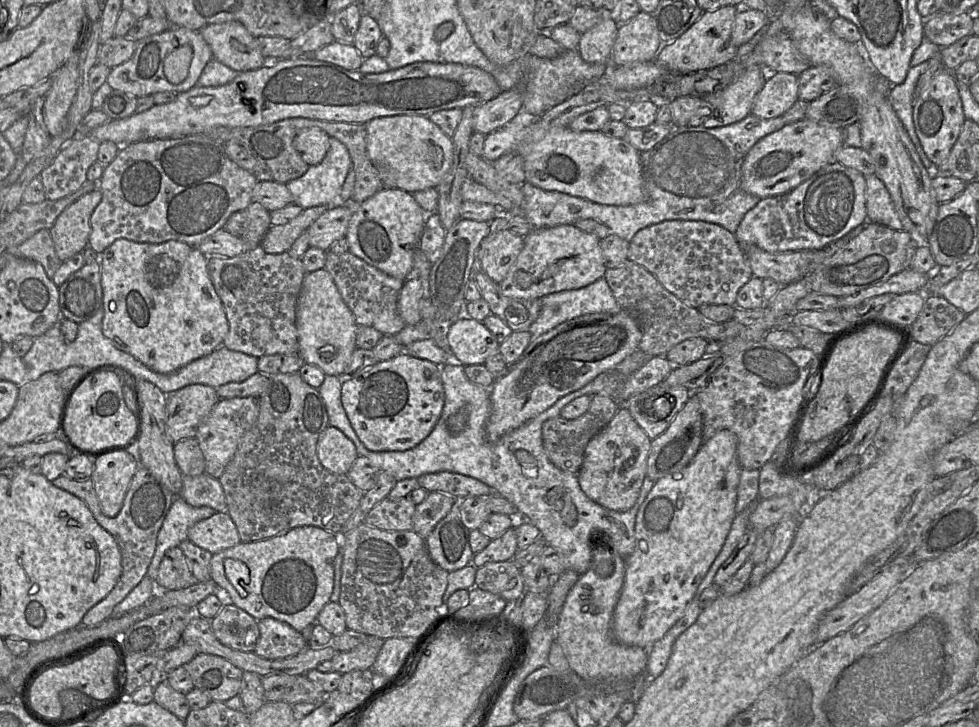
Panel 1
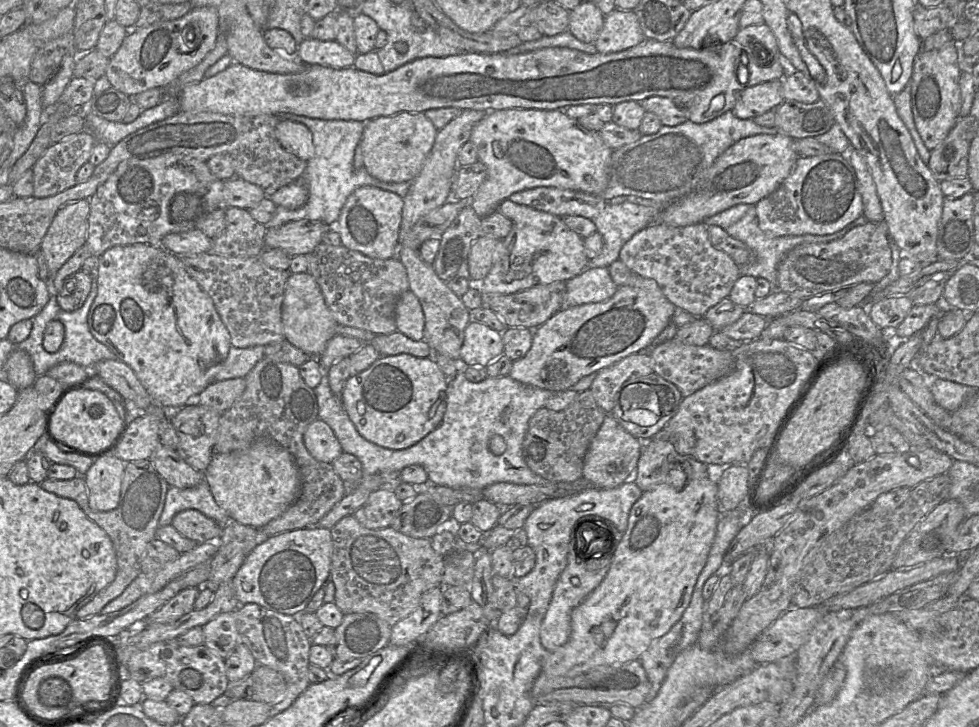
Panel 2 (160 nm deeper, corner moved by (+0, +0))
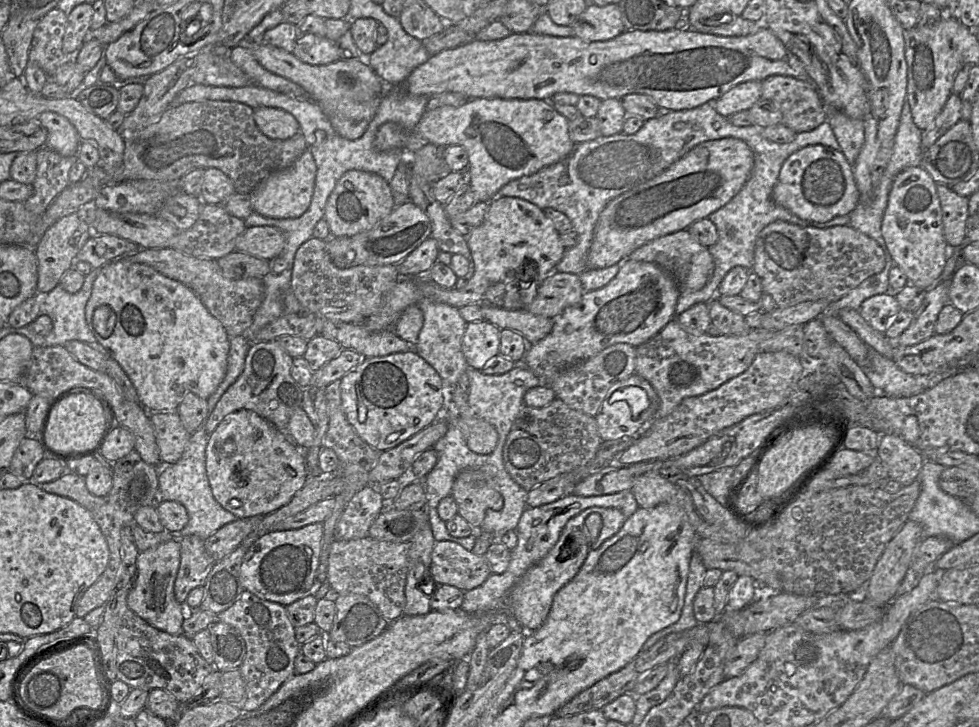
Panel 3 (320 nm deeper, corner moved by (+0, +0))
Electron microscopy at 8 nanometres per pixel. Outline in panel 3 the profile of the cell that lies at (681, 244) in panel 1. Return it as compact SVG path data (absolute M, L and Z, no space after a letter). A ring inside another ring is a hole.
M680 230L656 238L637 248L627 260L650 262L658 265L673 276L681 291L697 291L705 286L711 278L715 263L708 247L694 239L688 230Z

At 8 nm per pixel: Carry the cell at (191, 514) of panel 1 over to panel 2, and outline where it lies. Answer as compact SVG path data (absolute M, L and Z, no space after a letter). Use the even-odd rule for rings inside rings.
M205 479L191 488L181 489L170 486L158 525L160 527L171 525L174 516L187 509L198 510L220 526L225 526L231 520L226 511L215 502Z

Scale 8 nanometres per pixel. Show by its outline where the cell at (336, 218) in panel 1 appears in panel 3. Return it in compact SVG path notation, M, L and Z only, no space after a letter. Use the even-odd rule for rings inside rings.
M273 226L247 228L235 242L235 251L262 259L275 259L284 250L286 239L283 232Z

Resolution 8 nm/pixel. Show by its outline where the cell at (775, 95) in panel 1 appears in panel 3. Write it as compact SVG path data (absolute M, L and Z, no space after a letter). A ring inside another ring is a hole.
M747 81L734 86L714 100L712 106L719 114L729 117L736 112L749 110L761 98L762 82Z

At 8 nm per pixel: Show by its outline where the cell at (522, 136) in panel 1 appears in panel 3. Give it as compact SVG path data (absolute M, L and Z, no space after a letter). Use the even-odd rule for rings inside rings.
M475 98L460 107L442 106L426 110L415 131L428 143L439 147L459 145L466 150L470 185L477 202L490 202L510 181L563 160L575 147L569 136L569 120L555 110L551 101L538 99Z

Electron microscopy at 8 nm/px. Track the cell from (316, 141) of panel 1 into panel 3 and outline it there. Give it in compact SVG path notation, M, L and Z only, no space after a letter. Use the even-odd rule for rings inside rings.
M278 108L254 109L254 121L259 130L270 139L286 140L300 132L300 126L295 117Z

